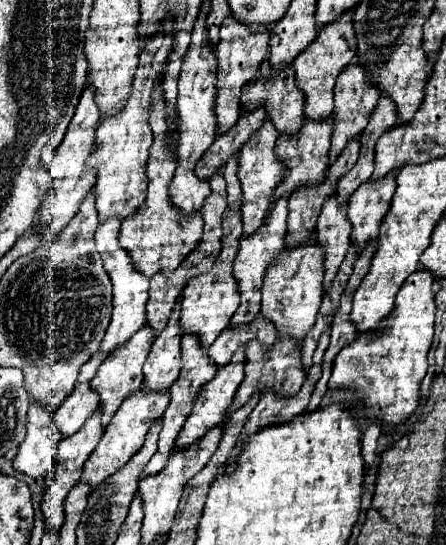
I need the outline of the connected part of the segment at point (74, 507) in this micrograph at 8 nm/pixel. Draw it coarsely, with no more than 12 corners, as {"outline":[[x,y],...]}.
{"outline":[[79,481],[65,499],[65,513],[83,513],[91,489]]}

